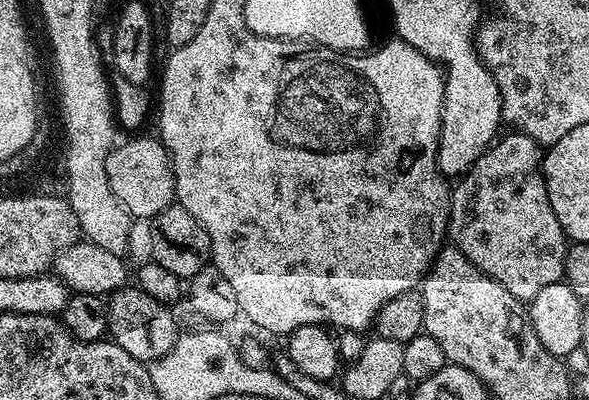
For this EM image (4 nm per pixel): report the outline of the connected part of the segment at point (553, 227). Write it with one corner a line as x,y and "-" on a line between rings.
520,133
502,134
456,180
449,201
449,229
447,239
473,262
487,277
499,281
511,297
528,301
535,298
539,289
562,282
565,278
565,252
567,236
551,209
543,170
543,148
531,137

